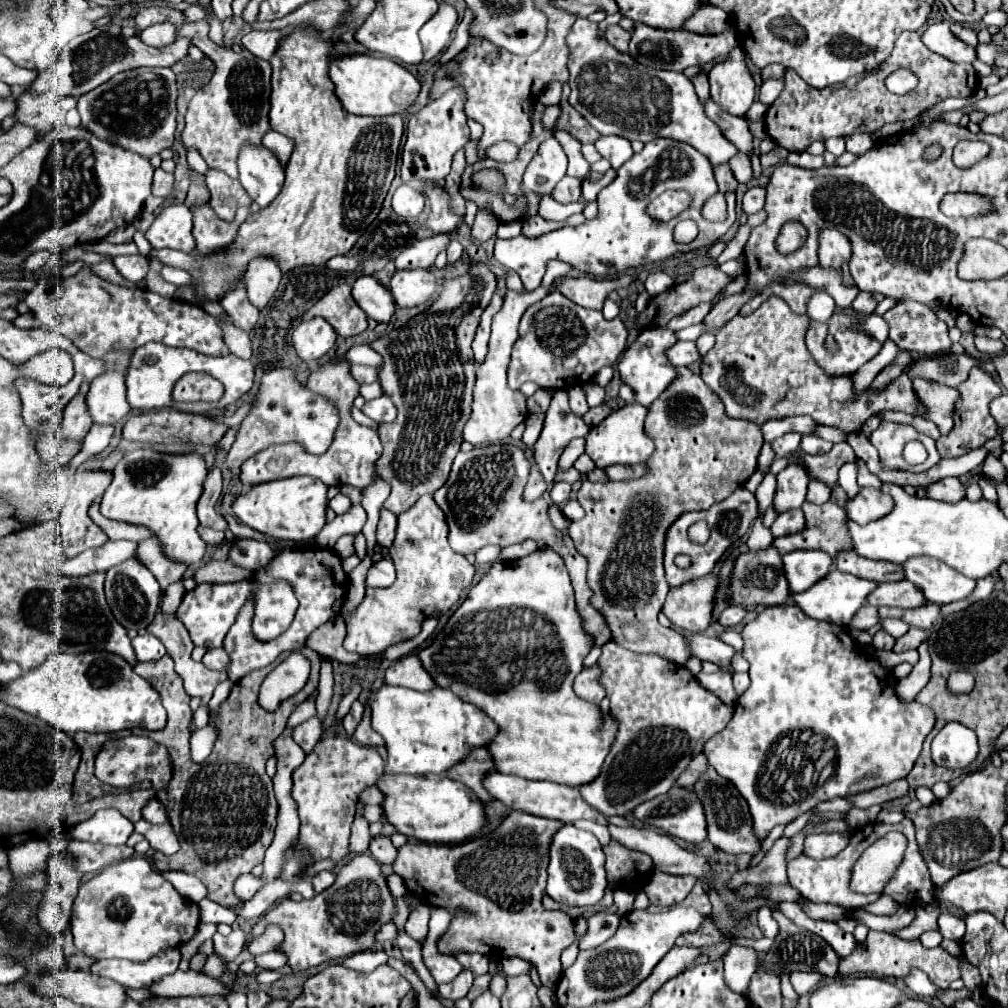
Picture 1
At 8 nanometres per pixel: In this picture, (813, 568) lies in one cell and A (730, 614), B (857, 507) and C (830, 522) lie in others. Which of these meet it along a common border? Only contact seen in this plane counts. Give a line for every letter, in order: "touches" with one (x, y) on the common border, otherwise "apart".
A: apart
B: apart
C: touches (811, 549)

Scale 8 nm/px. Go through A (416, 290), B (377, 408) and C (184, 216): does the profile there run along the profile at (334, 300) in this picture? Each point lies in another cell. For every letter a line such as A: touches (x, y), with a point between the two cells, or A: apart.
A: apart
B: apart
C: apart

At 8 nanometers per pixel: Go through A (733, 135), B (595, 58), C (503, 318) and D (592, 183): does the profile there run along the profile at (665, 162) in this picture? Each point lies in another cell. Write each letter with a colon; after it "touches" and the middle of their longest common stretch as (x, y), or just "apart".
A: apart
B: touches (686, 143)
C: touches (534, 289)
D: touches (606, 185)

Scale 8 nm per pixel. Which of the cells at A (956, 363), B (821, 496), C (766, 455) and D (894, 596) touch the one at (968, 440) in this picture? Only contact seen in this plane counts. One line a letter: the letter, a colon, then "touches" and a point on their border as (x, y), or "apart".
A: touches (967, 375)
B: apart
C: apart
D: apart

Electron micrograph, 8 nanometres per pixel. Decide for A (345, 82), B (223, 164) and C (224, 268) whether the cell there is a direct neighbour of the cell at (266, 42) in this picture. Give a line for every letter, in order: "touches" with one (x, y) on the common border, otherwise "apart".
A: apart
B: touches (255, 55)
C: touches (278, 43)

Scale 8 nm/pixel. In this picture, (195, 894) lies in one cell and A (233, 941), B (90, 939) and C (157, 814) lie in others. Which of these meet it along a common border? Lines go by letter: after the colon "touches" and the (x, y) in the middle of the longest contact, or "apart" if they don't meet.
A: apart
B: touches (177, 889)
C: apart

